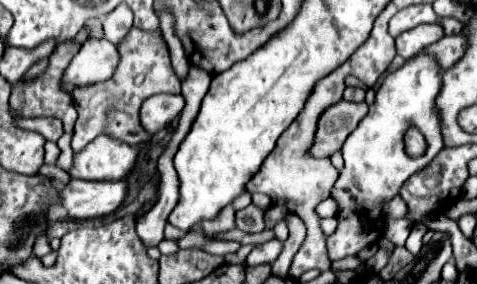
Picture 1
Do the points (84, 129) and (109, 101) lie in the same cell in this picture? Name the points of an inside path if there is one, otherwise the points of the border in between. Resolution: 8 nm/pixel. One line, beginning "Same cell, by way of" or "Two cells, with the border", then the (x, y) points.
Same cell, by way of (100, 118)

